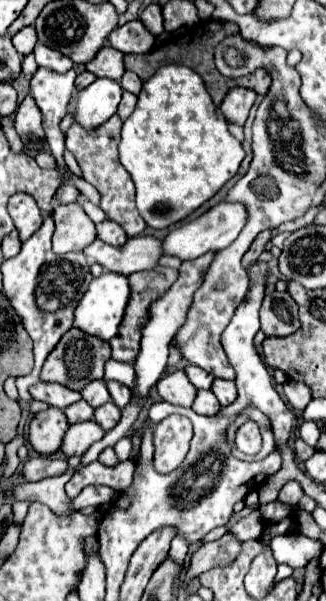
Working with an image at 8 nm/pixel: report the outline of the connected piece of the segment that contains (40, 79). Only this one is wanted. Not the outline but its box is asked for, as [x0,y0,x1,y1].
[30,68,76,186]

